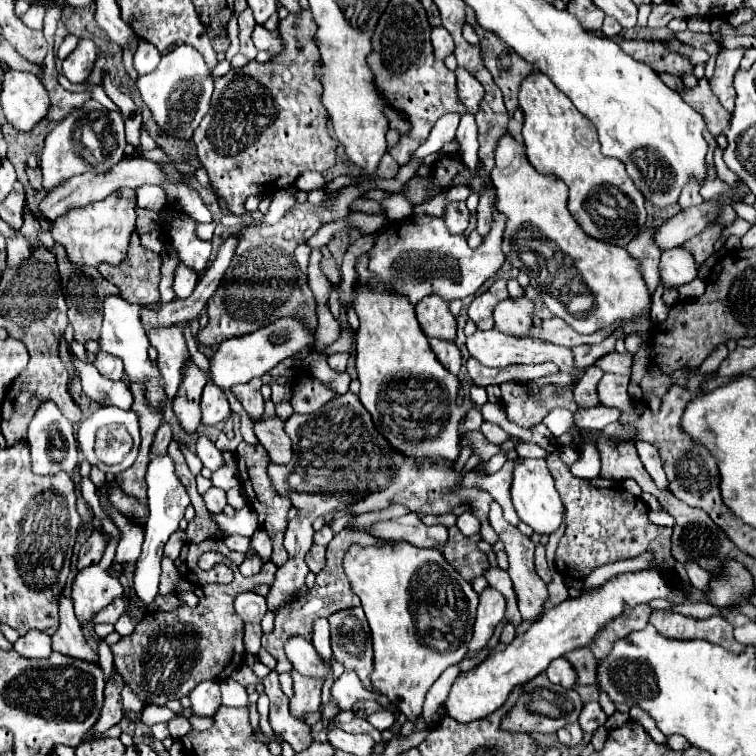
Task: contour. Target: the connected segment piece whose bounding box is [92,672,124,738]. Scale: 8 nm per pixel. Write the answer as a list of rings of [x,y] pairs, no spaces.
[[[114,672],[114,682],[108,682],[104,688],[104,706],[102,706],[102,714],[98,718],[98,722],[94,724],[92,730],[92,738],[102,736],[110,726],[118,724],[122,720],[122,678],[118,672]]]

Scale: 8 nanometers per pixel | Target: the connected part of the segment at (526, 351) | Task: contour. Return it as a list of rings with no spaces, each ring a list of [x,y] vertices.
[[[476,330],[472,336],[468,336],[466,348],[468,348],[470,356],[474,356],[484,366],[504,368],[504,366],[510,366],[510,364],[542,364],[542,362],[550,360],[550,362],[558,364],[558,368],[564,374],[572,374],[574,382],[582,380],[582,376],[586,372],[586,370],[576,370],[574,368],[574,356],[572,356],[570,348],[562,348],[562,346],[554,346],[554,344],[544,344],[544,342],[530,340],[530,338],[514,338],[514,336],[502,334],[498,330]]]

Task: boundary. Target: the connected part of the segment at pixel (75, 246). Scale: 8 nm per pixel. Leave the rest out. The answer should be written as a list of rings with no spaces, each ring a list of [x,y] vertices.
[[[122,188],[100,202],[88,204],[84,208],[68,210],[60,220],[50,228],[52,238],[66,248],[70,262],[76,266],[100,266],[102,262],[118,266],[128,254],[130,234],[136,232],[136,192]]]

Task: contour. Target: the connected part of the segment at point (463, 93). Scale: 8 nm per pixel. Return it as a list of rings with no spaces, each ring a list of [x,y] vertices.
[[[456,68],[456,78],[458,78],[458,98],[464,102],[468,112],[476,114],[478,104],[484,96],[484,88],[466,68]]]

